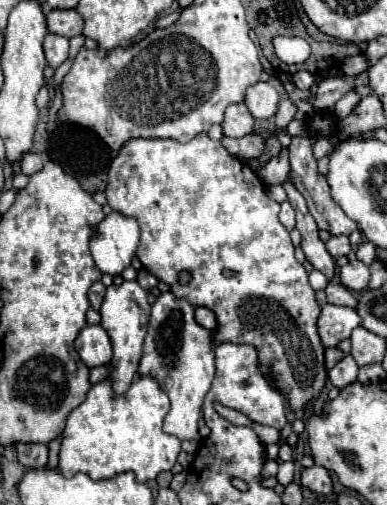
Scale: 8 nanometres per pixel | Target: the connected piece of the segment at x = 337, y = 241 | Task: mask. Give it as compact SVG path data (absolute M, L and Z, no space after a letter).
M337 235L337 237L331 237L327 243L325 243L327 251L337 259L341 255L349 255L351 251L351 243L349 243L349 237L345 235Z

